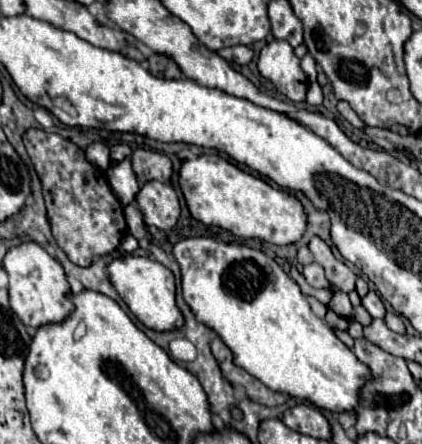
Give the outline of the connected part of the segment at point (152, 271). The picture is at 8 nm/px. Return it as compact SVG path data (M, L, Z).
M123 255L119 259L113 259L107 265L109 279L121 299L127 303L129 311L149 329L155 331L173 331L183 325L181 311L175 305L175 277L173 273L163 267L161 263L149 259L149 257L137 257L137 255Z

